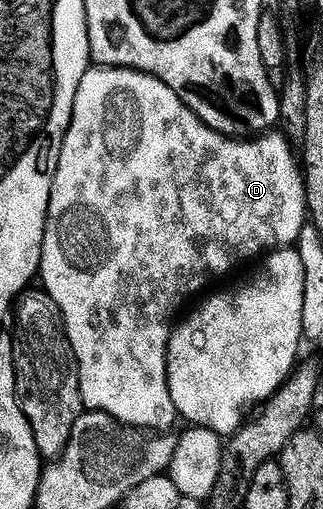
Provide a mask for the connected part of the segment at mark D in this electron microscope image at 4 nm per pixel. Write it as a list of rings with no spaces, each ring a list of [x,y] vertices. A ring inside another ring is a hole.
[[[88,66],[73,97],[73,113],[61,141],[57,169],[53,173],[37,272],[38,278],[43,278],[42,290],[53,297],[53,301],[57,301],[57,309],[61,309],[63,314],[69,345],[73,345],[73,353],[77,357],[79,392],[84,408],[104,411],[129,427],[146,429],[152,433],[171,429],[177,420],[177,412],[167,388],[167,342],[173,330],[175,310],[199,292],[209,277],[223,275],[239,263],[259,254],[262,256],[281,246],[292,246],[305,226],[306,209],[300,160],[291,143],[278,130],[272,129],[258,137],[225,136],[202,123],[184,105],[181,97],[177,97],[177,93],[157,77],[146,75],[144,71],[134,71],[132,67]]]

